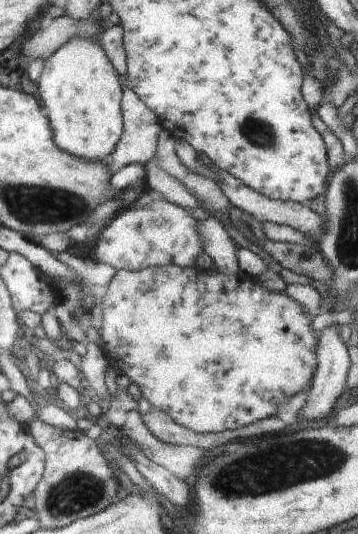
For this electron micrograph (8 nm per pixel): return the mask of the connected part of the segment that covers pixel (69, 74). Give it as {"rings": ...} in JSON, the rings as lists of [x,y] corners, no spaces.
{"rings":[[[72,38],[56,50],[52,56],[43,61],[44,67],[37,83],[39,85],[40,99],[42,99],[42,112],[49,119],[53,131],[55,144],[73,156],[102,162],[116,147],[123,130],[123,117],[121,99],[123,89],[118,82],[119,73],[112,65],[111,59],[106,55],[98,38]]]}

